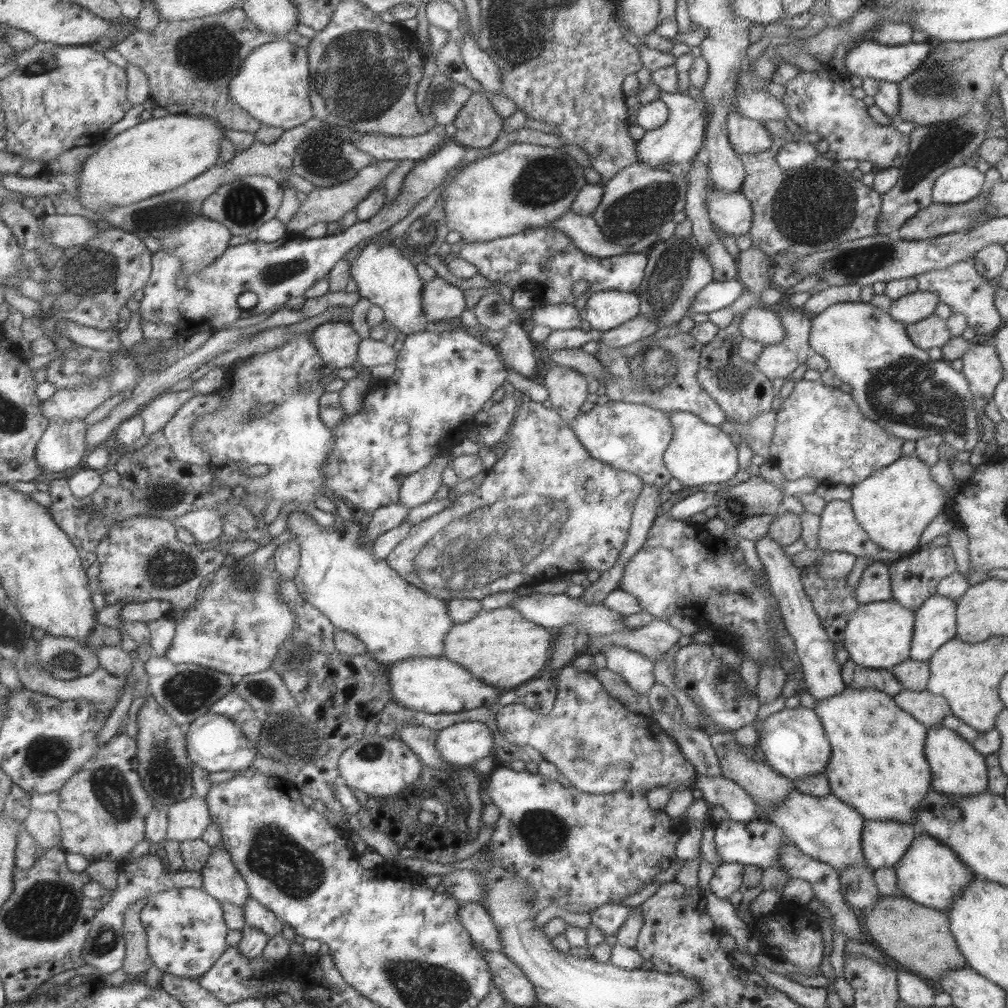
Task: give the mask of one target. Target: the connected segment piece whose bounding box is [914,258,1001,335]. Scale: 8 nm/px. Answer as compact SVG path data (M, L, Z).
M973 258L962 260L943 270L923 272L914 279L918 282L919 290L937 293L939 302L947 304L952 312L963 313L966 327L971 328L974 335L983 335L998 331L1001 326L1001 317L993 304L993 295L999 287L995 283L987 283L987 278L977 274L973 263Z

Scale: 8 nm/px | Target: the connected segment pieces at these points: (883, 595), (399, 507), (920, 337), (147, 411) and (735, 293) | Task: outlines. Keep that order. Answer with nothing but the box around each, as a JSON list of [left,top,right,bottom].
[[854,561,892,604],[361,503,409,544],[905,314,951,351],[140,389,196,436],[689,278,745,314]]

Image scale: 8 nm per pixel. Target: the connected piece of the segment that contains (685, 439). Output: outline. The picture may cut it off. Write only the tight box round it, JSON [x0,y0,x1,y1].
[662,412,738,487]

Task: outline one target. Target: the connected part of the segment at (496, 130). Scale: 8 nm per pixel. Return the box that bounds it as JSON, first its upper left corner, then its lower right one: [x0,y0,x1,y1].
[452,92,503,149]

